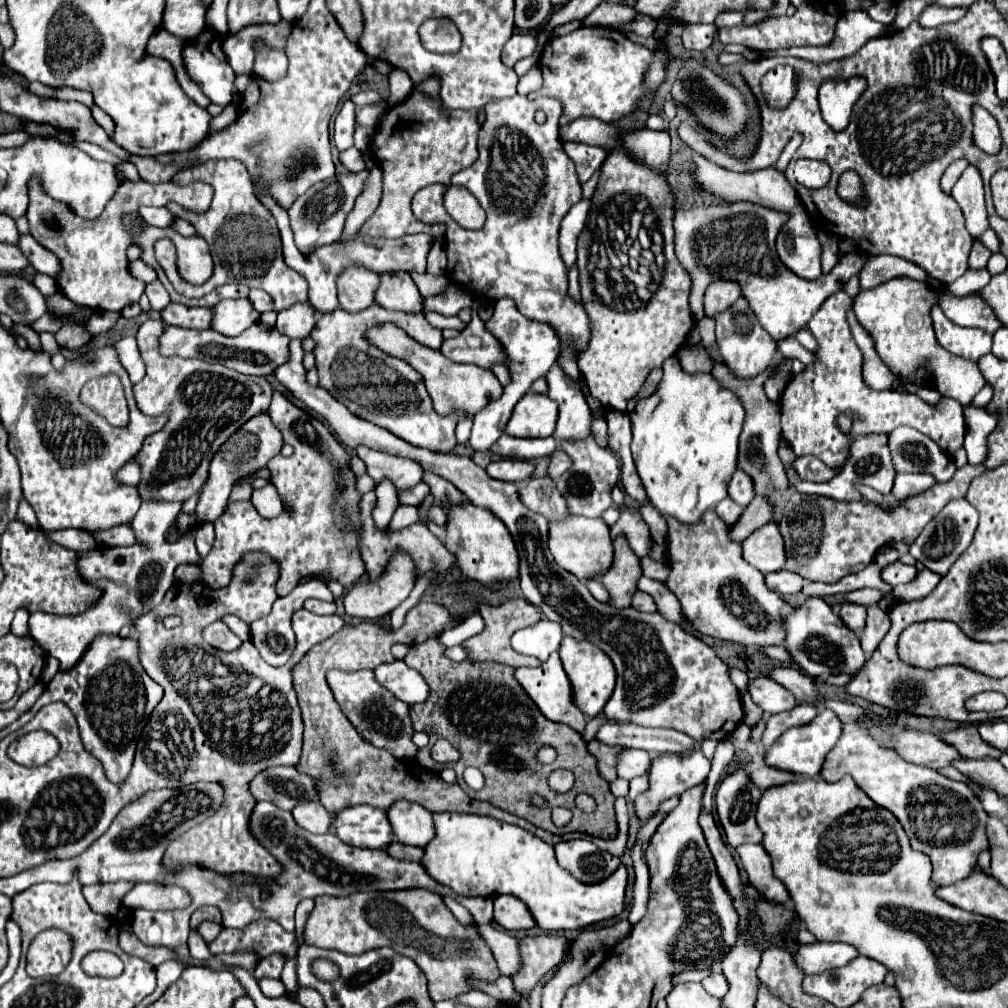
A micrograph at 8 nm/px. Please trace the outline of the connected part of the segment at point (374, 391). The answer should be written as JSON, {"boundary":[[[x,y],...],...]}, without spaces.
{"boundary":[[[373,304],[359,314],[349,314],[337,308],[329,314],[323,314],[311,332],[311,338],[317,342],[315,358],[319,370],[319,386],[329,390],[329,394],[345,404],[349,412],[381,428],[387,428],[389,432],[407,440],[413,446],[423,446],[441,454],[453,452],[457,446],[457,414],[439,416],[431,406],[431,398],[423,386],[421,374],[413,370],[405,360],[389,356],[369,342],[367,330],[379,326],[381,322],[393,322],[395,326],[405,330],[407,336],[415,342],[439,348],[441,330],[433,328],[425,320],[425,314],[389,312],[379,304]]]}

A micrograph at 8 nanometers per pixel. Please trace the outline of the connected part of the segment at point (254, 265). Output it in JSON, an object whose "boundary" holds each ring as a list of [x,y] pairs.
{"boundary":[[[233,160],[203,162],[201,166],[179,172],[173,180],[177,180],[179,184],[187,184],[189,180],[205,180],[215,190],[213,202],[211,202],[209,210],[203,214],[185,210],[183,206],[177,206],[175,202],[167,204],[167,208],[175,216],[191,222],[197,228],[197,234],[207,240],[213,262],[215,262],[215,272],[205,284],[191,285],[178,273],[176,249],[173,242],[170,239],[158,240],[155,244],[156,259],[179,294],[183,294],[187,298],[201,298],[201,296],[209,294],[211,290],[215,290],[217,286],[223,286],[229,282],[241,282],[251,288],[265,290],[273,298],[275,312],[281,312],[281,310],[289,308],[291,304],[307,300],[307,282],[305,282],[305,278],[301,278],[301,274],[297,274],[295,270],[289,270],[289,266],[285,266],[283,254],[281,254],[281,238],[279,238],[275,218],[257,200],[253,180],[249,178],[249,172],[245,170],[243,162],[233,162]]]}

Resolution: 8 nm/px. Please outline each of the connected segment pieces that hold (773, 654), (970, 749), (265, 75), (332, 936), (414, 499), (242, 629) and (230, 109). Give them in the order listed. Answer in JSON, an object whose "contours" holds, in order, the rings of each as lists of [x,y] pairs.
{"contours":[[[[767,646],[767,648],[759,648],[759,650],[765,652],[769,658],[775,658],[779,662],[787,660],[787,664],[791,664],[791,656],[789,656],[789,652],[783,646]]],[[[965,724],[953,732],[945,732],[941,734],[941,738],[945,742],[949,742],[951,746],[955,746],[961,756],[965,758],[995,758],[999,760],[1001,754],[1005,750],[997,750],[993,746],[989,746],[985,740],[981,740],[981,736],[977,734],[977,726],[973,724]]],[[[261,44],[257,46],[257,58],[255,58],[255,76],[267,80],[267,82],[277,82],[285,76],[287,72],[287,56],[285,52],[263,48]]],[[[431,890],[355,892],[341,898],[317,896],[305,926],[305,944],[333,948],[345,954],[363,954],[373,948],[393,946],[393,950],[411,958],[423,970],[434,1002],[470,992],[467,976],[489,982],[501,976],[493,952],[481,934],[477,934],[477,928],[473,924],[461,924],[443,904],[441,896]]],[[[423,482],[415,484],[413,488],[407,488],[407,490],[401,490],[397,494],[399,498],[399,504],[421,504],[423,498],[429,494],[429,486],[425,486]]],[[[234,615],[223,617],[222,621],[234,632],[243,642],[250,639],[250,628],[247,623]]],[[[229,105],[225,107],[220,115],[212,118],[210,126],[211,131],[217,131],[226,127],[227,125],[234,122],[237,116],[238,111],[237,108],[235,109],[235,106]]]]}

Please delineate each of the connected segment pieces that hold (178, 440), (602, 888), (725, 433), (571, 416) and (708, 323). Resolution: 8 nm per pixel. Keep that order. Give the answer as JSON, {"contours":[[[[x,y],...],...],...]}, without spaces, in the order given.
{"contours":[[[[147,320],[141,324],[137,332],[137,342],[141,356],[147,364],[145,378],[133,386],[137,406],[143,414],[163,414],[167,412],[171,418],[163,430],[149,436],[137,454],[137,462],[141,464],[141,484],[139,494],[143,500],[187,500],[195,492],[199,492],[209,478],[209,464],[213,454],[221,448],[221,444],[241,428],[249,418],[263,414],[269,410],[269,402],[273,396],[273,388],[263,376],[245,376],[235,370],[229,370],[221,364],[209,364],[205,360],[181,358],[181,356],[161,356],[159,354],[159,338],[163,334],[163,320]]],[[[433,814],[437,836],[433,842],[427,844],[425,856],[421,864],[427,868],[429,876],[437,882],[453,888],[455,894],[461,896],[497,896],[497,894],[511,894],[525,902],[529,912],[535,918],[535,924],[545,932],[559,932],[559,930],[583,930],[591,924],[617,918],[625,910],[625,888],[627,888],[627,868],[619,866],[605,882],[599,884],[583,884],[577,882],[571,874],[567,874],[555,860],[553,846],[543,842],[541,838],[533,836],[531,832],[517,828],[513,824],[493,820],[489,816],[475,816],[475,814]]],[[[675,356],[663,362],[663,380],[657,392],[637,404],[629,414],[633,426],[633,460],[647,490],[649,502],[661,512],[677,518],[683,524],[699,522],[705,510],[715,508],[721,498],[727,498],[727,484],[737,470],[739,434],[745,420],[741,400],[723,388],[711,374],[687,374]]],[[[553,364],[547,372],[547,396],[559,404],[559,420],[555,428],[557,442],[561,440],[585,440],[591,430],[591,410],[575,380],[571,380],[559,364]]],[[[705,316],[699,321],[699,323],[697,323],[697,325],[701,336],[700,344],[707,348],[715,343],[715,320]]]]}

